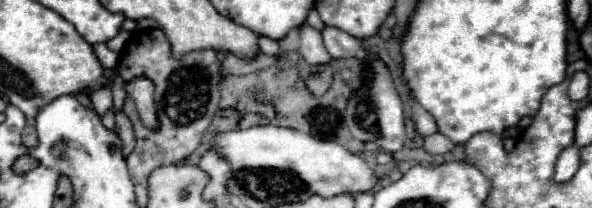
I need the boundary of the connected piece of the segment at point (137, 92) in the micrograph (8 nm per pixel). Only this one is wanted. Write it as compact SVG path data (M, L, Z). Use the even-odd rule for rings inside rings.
M144 77L134 79L134 81L126 83L126 93L134 99L144 125L150 129L156 129L158 121L156 121L156 111L154 111L154 99L152 99L152 93L154 93L152 81L144 79Z

